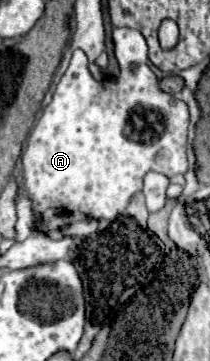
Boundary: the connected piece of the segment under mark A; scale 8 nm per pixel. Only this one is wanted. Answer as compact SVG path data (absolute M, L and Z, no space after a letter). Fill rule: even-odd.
M127 27L114 28L112 31L112 38L114 43L114 53L121 67L121 75L119 77L103 80L102 83L95 81L87 69L87 59L79 59L79 51L73 51L73 59L77 59L77 65L71 63L69 69L65 71L65 75L61 77L61 81L57 83L57 89L53 93L53 99L51 103L45 107L43 115L37 119L31 135L29 135L29 141L27 141L27 149L25 149L25 155L23 155L23 183L35 203L33 207L33 213L37 215L37 225L41 231L47 231L47 229L61 229L63 225L69 223L69 215L77 215L77 217L91 217L91 219L113 219L117 217L129 203L129 199L143 187L143 177L147 171L157 171L157 173L163 173L167 177L171 175L177 175L177 173L185 173L187 169L187 155L185 155L185 143L187 143L187 125L189 125L189 111L187 111L187 105L179 99L175 99L173 95L169 93L163 93L159 91L159 79L153 75L153 71L147 67L147 43L145 43L145 37L137 31L137 29L129 29ZM131 115L137 115L137 129L131 121ZM47 201L51 201L53 207L61 209L61 211L53 211L51 215L45 215L41 217L41 211L39 207L41 205L47 205Z

